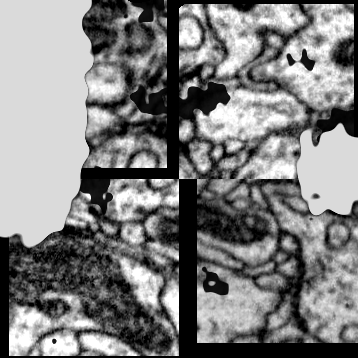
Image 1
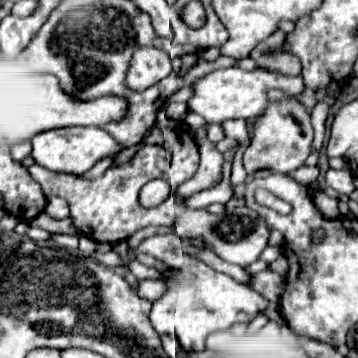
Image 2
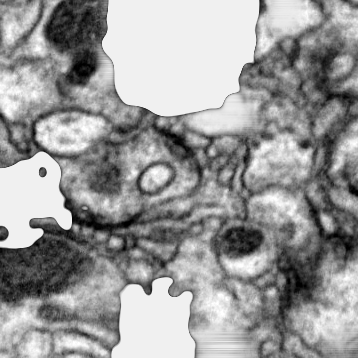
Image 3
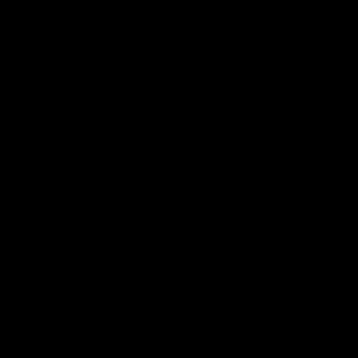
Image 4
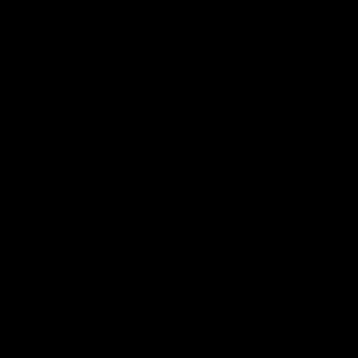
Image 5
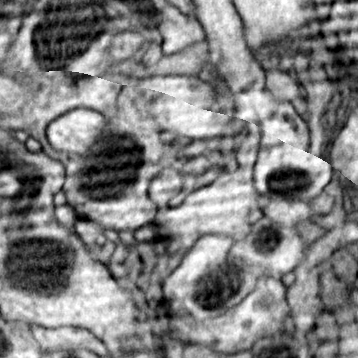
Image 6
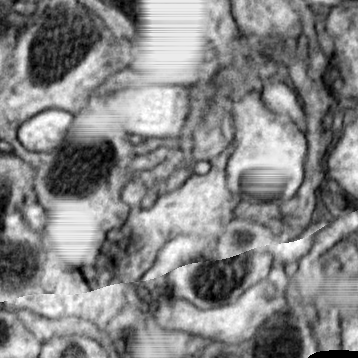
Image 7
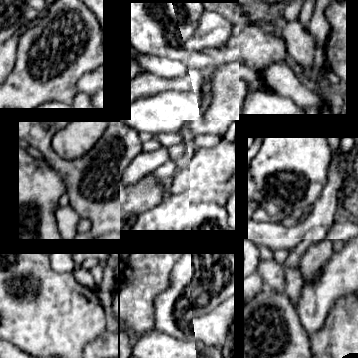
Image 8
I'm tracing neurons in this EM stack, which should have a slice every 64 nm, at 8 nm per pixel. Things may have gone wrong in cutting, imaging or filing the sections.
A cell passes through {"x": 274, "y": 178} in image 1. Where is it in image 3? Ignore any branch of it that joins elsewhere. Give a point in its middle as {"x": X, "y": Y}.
{"x": 281, "y": 147}

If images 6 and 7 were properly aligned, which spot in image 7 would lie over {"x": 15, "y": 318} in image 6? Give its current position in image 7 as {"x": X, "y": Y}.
{"x": 17, "y": 308}

